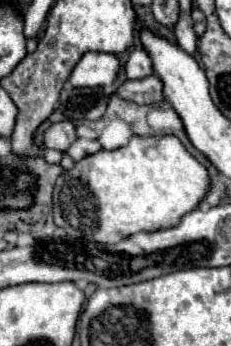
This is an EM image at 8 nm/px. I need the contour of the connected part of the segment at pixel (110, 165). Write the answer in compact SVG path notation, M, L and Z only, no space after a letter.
M133 136L129 140L129 144L117 148L117 150L99 150L97 154L85 156L83 160L79 160L71 170L63 172L57 182L55 182L55 190L53 190L53 216L55 216L55 224L61 226L71 238L83 238L83 240L93 240L93 242L101 242L101 244L117 244L117 240L123 240L125 236L131 236L135 232L151 232L157 228L169 228L173 224L177 224L177 220L181 220L181 216L185 216L187 212L195 210L195 206L199 204L199 200L205 196L205 192L209 190L209 174L205 170L205 166L201 166L187 150L185 146L179 142L177 136Z

